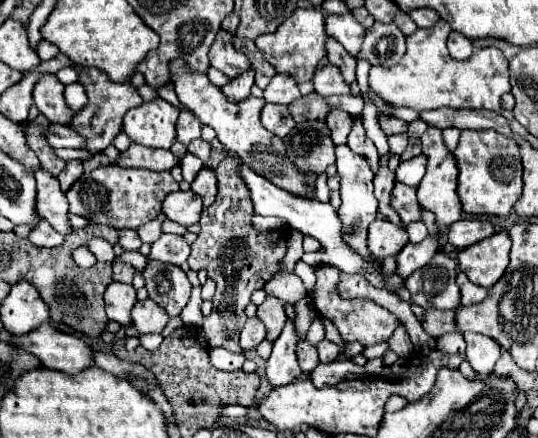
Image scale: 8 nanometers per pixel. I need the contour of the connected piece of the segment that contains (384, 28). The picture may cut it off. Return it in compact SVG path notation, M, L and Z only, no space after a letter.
M374 23L372 29L366 31L364 45L358 53L358 59L370 61L370 65L392 67L406 53L406 37L398 31L396 23Z

